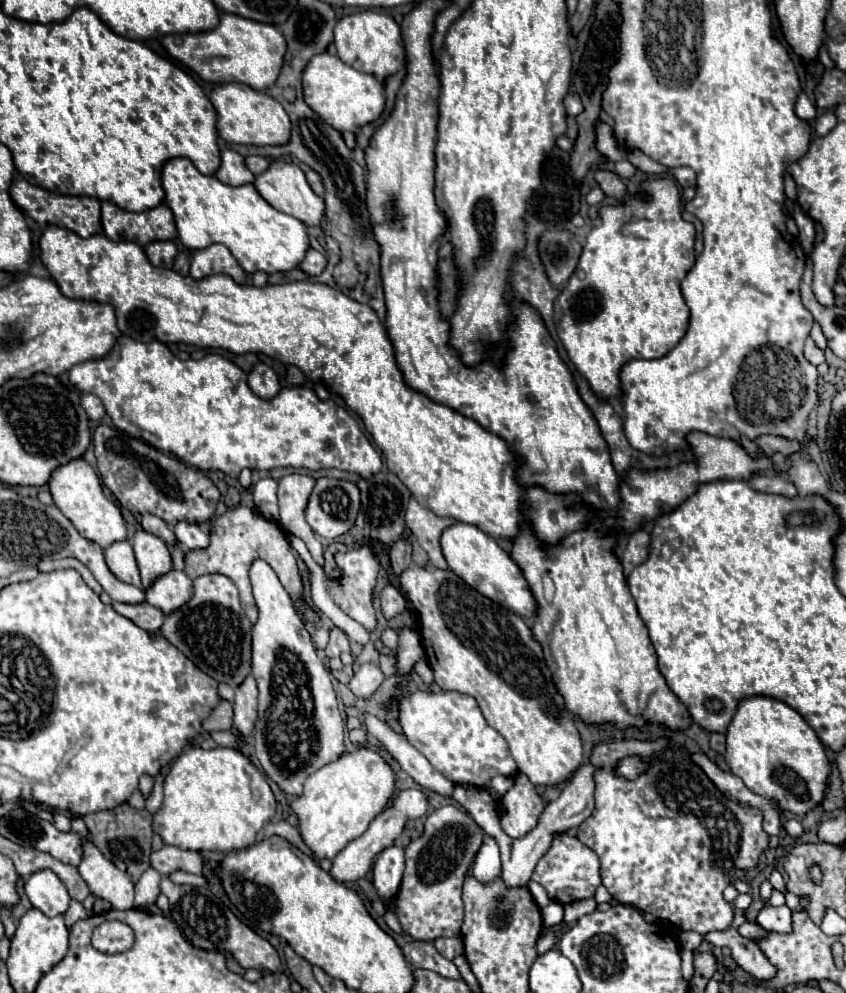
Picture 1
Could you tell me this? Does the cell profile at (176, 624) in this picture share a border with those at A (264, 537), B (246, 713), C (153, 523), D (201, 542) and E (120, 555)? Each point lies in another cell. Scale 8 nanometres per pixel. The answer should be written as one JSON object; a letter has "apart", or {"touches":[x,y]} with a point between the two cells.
{"A":{"touches":[237,590]},"B":{"touches":[243,681]},"C":"apart","D":"apart","E":"apart"}

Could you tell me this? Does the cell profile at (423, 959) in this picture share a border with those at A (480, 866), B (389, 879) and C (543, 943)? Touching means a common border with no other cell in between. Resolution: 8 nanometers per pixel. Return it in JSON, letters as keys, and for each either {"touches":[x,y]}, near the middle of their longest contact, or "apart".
{"A":"apart","B":"apart","C":"apart"}

